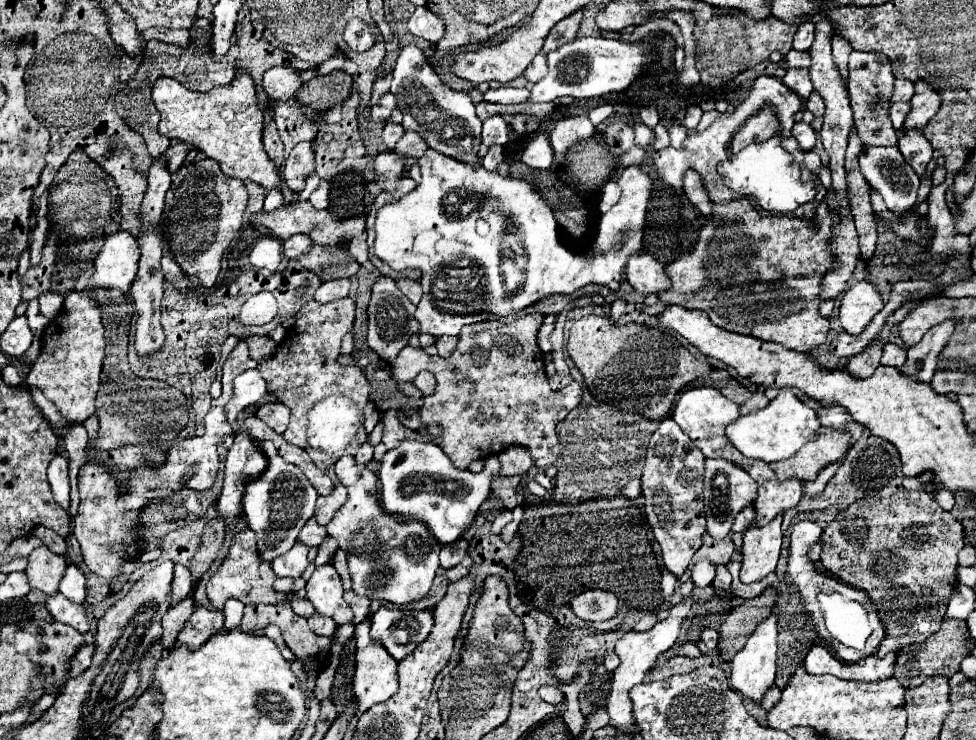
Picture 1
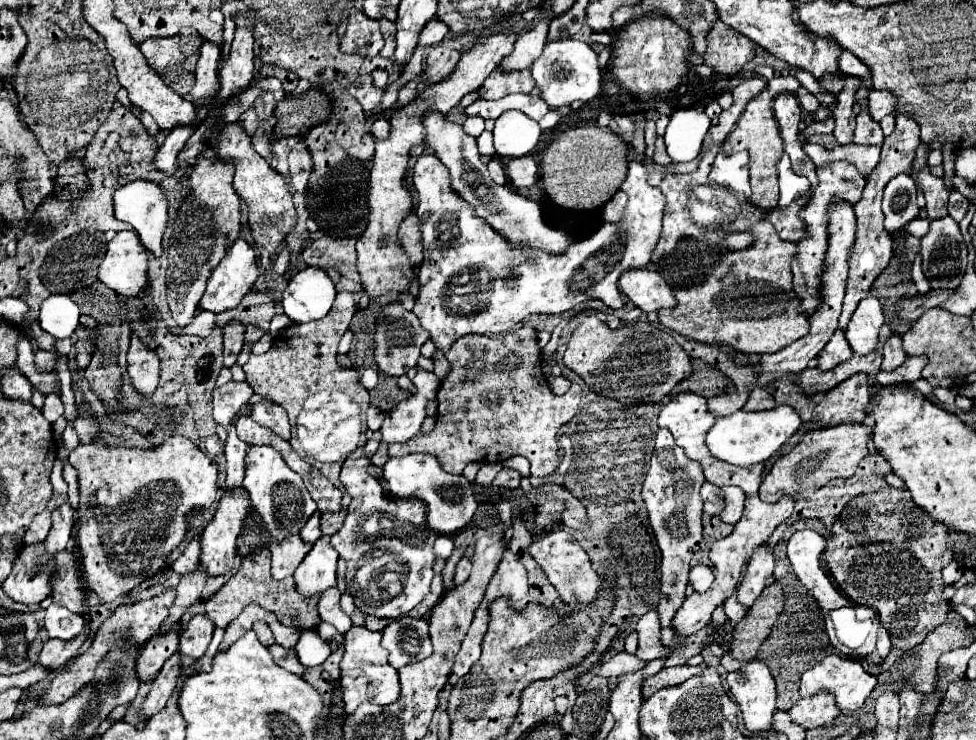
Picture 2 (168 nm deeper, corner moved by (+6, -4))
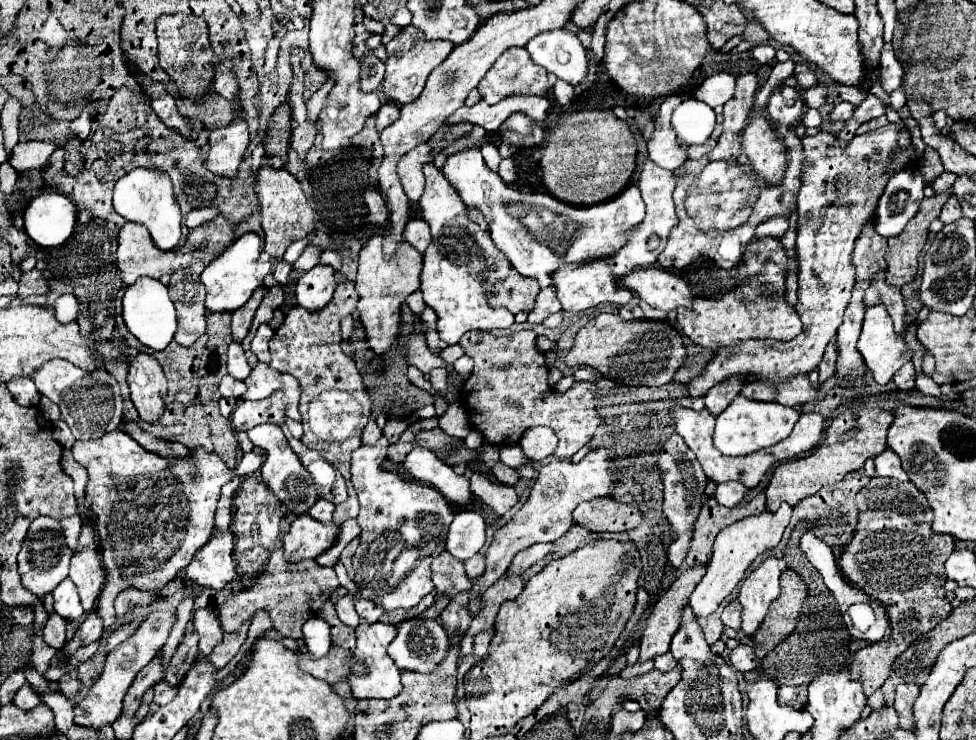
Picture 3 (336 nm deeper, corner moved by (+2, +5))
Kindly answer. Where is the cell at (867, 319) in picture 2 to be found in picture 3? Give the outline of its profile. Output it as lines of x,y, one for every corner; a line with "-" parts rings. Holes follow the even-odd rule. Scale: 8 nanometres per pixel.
884,305
866,307
858,351
880,385
886,385
894,373
912,359
912,351
904,339
894,333
892,319

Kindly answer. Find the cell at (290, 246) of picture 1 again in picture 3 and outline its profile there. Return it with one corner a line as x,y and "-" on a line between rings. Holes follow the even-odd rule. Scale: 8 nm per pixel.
280,259
280,261
276,263
276,267
274,267
274,279
276,279
280,285
286,285
286,279
288,279
290,269
292,269
292,265
286,263
284,259

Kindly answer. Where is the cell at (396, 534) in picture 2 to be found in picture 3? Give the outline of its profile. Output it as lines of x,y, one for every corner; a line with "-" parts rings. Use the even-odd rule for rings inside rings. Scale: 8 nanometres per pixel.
380,437
378,443
362,445
352,453
352,461
350,461
352,485
360,499
360,515
356,519
358,525
362,527
360,545
352,557
352,567
354,567
354,581
360,587
362,597
380,605
384,611
394,611
394,609
410,609
418,605
420,599
434,589
434,583
430,579
430,561
432,557
436,557
446,549
446,533
454,519
454,511
434,487
418,481
404,481
402,477
384,471
380,463
386,457
386,449
388,449
388,439

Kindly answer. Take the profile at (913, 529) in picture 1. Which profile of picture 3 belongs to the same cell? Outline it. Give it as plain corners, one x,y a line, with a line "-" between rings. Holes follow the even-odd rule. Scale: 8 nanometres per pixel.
872,477
856,495
858,525
852,541
840,555
840,569
850,583
858,585
870,599
882,603
890,619
890,641
886,645
868,645
852,661
852,677
862,681
866,697
886,681
890,667
914,639
936,627
952,611
944,591
944,563
954,551
952,537
932,531
932,509
928,499
912,481
890,477

